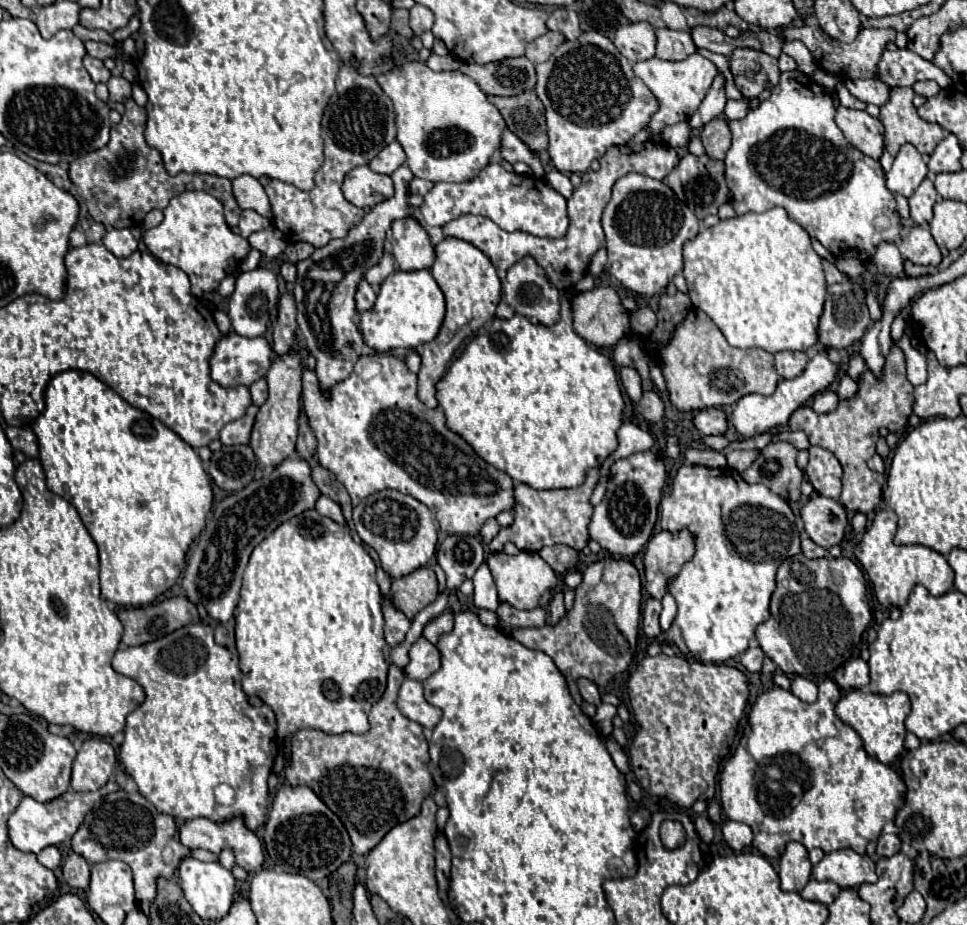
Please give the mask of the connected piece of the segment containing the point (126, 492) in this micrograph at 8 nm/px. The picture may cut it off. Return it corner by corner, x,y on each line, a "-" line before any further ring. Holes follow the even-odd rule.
62,371
56,377
50,379
46,391
44,391
44,403
46,409
38,415
38,419
32,425
32,431
38,437
38,445
40,445
40,463
44,467
46,473
46,485
50,491
54,491
56,495
60,495
62,499
66,499
68,503
72,503
84,523
84,527
88,529
88,533
94,537
94,543
98,545
98,553
100,553
100,589
102,589
102,599
112,601
114,605
126,605
126,607
144,607
150,605
162,591
170,589
176,579
180,577
182,569
184,569
184,559
186,559
186,551
192,545
192,541
200,535
204,523
206,523
206,515
212,509
212,487
210,487
210,477
202,467
202,459
198,457
198,453
186,443
182,441
180,435
176,435
172,429
168,429
164,423
160,423
158,419
150,417
148,413
128,405
112,387
104,385
102,381
98,381
92,373
86,371
-
152,569
162,569
166,575
166,587
152,587
150,585
150,571

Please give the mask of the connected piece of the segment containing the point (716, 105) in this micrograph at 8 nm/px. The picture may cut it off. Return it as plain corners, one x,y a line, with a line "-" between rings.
718,75
708,91
708,95
704,97
702,105
698,107
698,111
690,117
688,125
690,129
702,129
708,121
712,121
714,117
722,115
726,105
726,95
724,95
724,79

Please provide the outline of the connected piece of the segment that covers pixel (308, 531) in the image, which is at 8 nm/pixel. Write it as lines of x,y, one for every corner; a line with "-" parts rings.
310,509
304,511
290,521
276,527
250,555
248,567
244,571
244,583
240,591
240,601
236,607
236,647
240,657
240,671
242,671
242,689
246,695
260,697
266,705
272,707
276,715
276,733
280,739
286,735
292,735
300,729
320,729
324,733
366,733
370,729
368,725
368,713
374,703
380,701
380,697
386,691
386,673
390,667
390,647
384,641
384,617
382,617
382,594
376,583
376,563
370,557
370,553
352,539
348,529
344,525
338,525
330,517
322,517
318,511

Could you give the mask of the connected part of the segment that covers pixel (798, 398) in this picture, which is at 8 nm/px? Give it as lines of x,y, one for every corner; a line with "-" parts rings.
820,349
806,365
806,369
802,371
802,375
794,377
794,379
782,379
776,387
776,391
770,395
770,397
764,397
764,395
744,395
742,399
736,401
734,409
732,409
732,425
736,427
738,435
742,435
744,439
750,439
750,437
758,437
766,431
772,431
774,427
778,425
786,425
786,421
790,419
790,415
802,407
812,395
824,391
836,377
838,373
838,363
830,361
828,359
828,353
824,349

